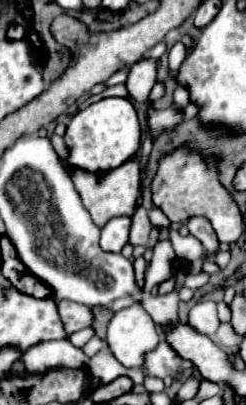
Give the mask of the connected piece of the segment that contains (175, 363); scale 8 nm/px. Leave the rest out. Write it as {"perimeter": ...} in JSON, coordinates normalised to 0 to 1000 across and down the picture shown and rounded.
{"perimeter":[[[650,842],[650,852],[618,872],[593,872],[593,891],[577,901],[585,926],[650,936],[667,936],[675,926],[715,931],[732,911],[740,911],[740,886],[675,842]]]}

